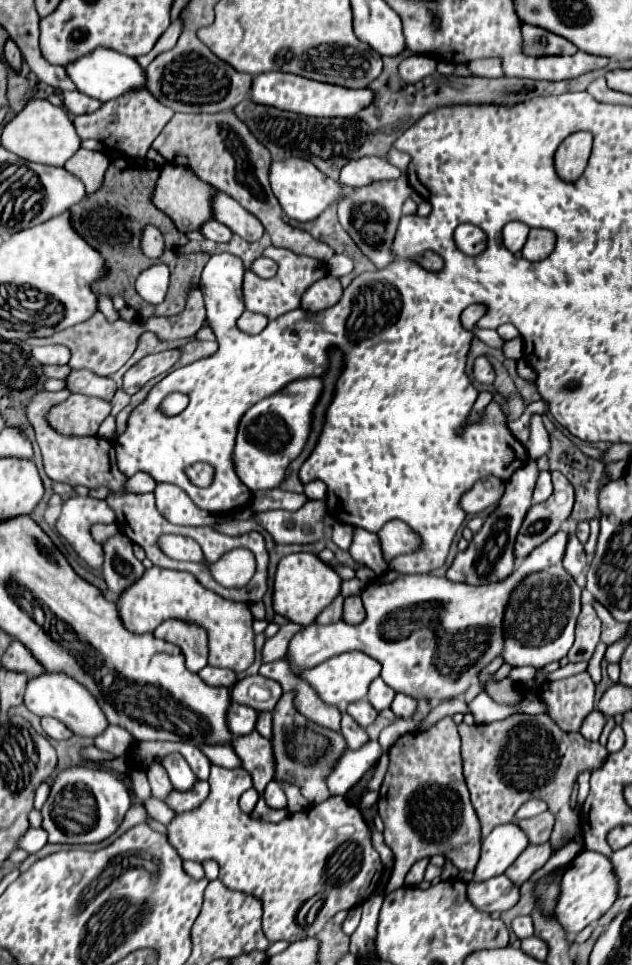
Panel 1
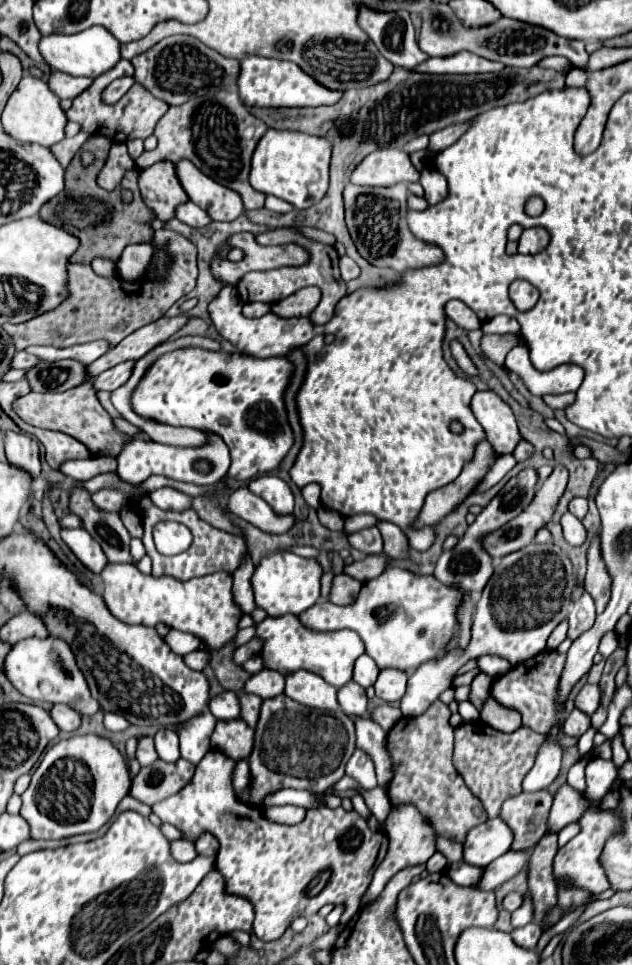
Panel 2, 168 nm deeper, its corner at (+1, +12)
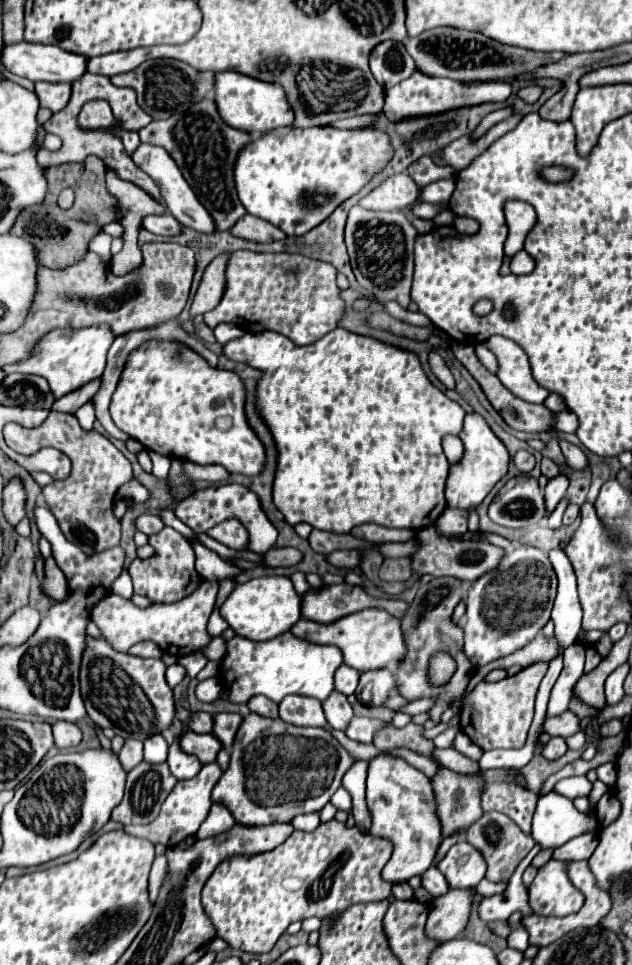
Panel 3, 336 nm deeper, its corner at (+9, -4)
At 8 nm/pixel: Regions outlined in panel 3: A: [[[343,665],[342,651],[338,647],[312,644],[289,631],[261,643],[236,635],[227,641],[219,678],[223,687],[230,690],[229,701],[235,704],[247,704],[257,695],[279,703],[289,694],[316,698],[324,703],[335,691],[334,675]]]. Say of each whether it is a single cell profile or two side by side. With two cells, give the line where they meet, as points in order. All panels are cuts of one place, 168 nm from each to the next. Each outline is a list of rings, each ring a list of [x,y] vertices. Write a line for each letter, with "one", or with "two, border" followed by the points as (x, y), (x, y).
A: one

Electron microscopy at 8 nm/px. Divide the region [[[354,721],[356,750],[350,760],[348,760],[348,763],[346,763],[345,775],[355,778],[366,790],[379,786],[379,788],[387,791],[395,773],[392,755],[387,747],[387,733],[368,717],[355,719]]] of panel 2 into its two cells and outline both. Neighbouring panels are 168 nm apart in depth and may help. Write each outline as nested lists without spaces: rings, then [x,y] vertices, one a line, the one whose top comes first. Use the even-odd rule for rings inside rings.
[[[368,717],[355,719],[356,747],[367,752],[375,769],[377,786],[387,791],[395,767],[387,747],[387,733]]]
[[[356,747],[354,755],[346,763],[345,775],[355,778],[366,790],[377,786],[372,759],[361,748]]]

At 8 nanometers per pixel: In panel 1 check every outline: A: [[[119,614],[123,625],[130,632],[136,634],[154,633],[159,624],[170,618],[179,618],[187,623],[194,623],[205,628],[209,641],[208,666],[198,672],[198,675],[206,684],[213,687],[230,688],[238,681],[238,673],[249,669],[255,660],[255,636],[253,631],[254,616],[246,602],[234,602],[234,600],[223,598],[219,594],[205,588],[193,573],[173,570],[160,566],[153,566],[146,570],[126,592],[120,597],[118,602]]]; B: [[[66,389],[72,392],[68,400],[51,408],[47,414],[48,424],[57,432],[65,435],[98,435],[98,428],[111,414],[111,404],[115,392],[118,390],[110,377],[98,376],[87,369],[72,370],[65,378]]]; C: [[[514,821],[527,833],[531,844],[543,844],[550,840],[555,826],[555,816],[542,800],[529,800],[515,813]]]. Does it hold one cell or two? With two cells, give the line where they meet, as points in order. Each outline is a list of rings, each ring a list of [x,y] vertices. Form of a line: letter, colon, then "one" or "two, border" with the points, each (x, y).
A: two, border (208, 665), (233, 669), (237, 673)
B: two, border (72, 393), (83, 393), (108, 402)
C: two, border (547, 808), (538, 815), (516, 821)

